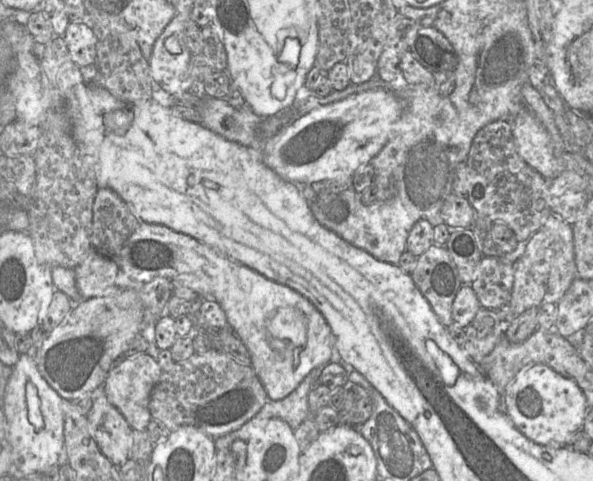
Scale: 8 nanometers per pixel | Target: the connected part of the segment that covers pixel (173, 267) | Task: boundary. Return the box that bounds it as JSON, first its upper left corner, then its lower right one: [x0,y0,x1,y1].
[115,222,334,400]

